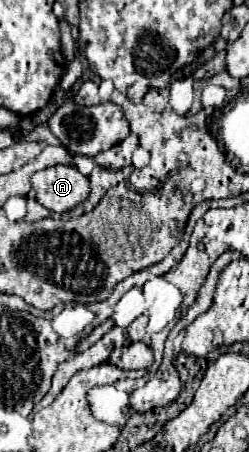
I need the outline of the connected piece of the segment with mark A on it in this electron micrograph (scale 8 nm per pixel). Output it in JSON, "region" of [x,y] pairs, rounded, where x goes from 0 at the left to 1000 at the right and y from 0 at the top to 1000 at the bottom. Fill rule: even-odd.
{"region":[[[221,365],[133,383],[124,409],[149,445],[205,467],[253,471],[341,445],[357,431],[357,400],[293,365]]]}

